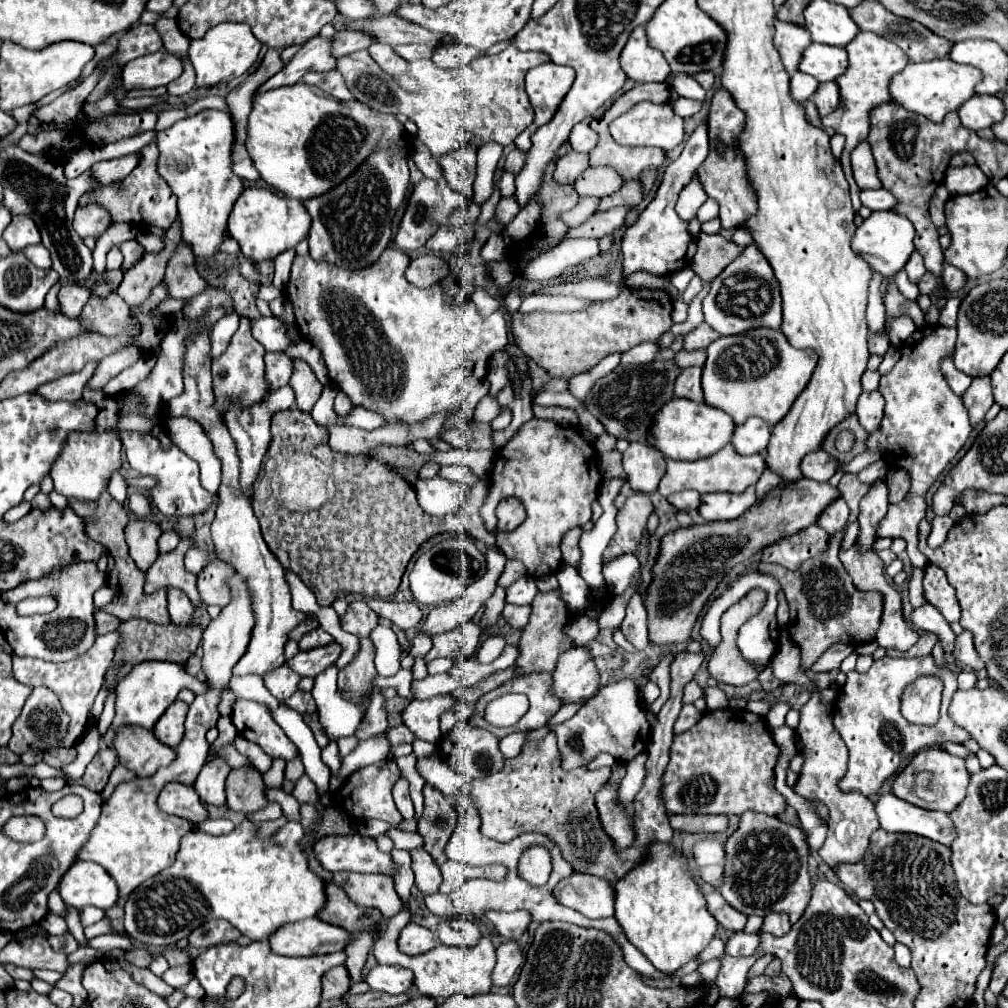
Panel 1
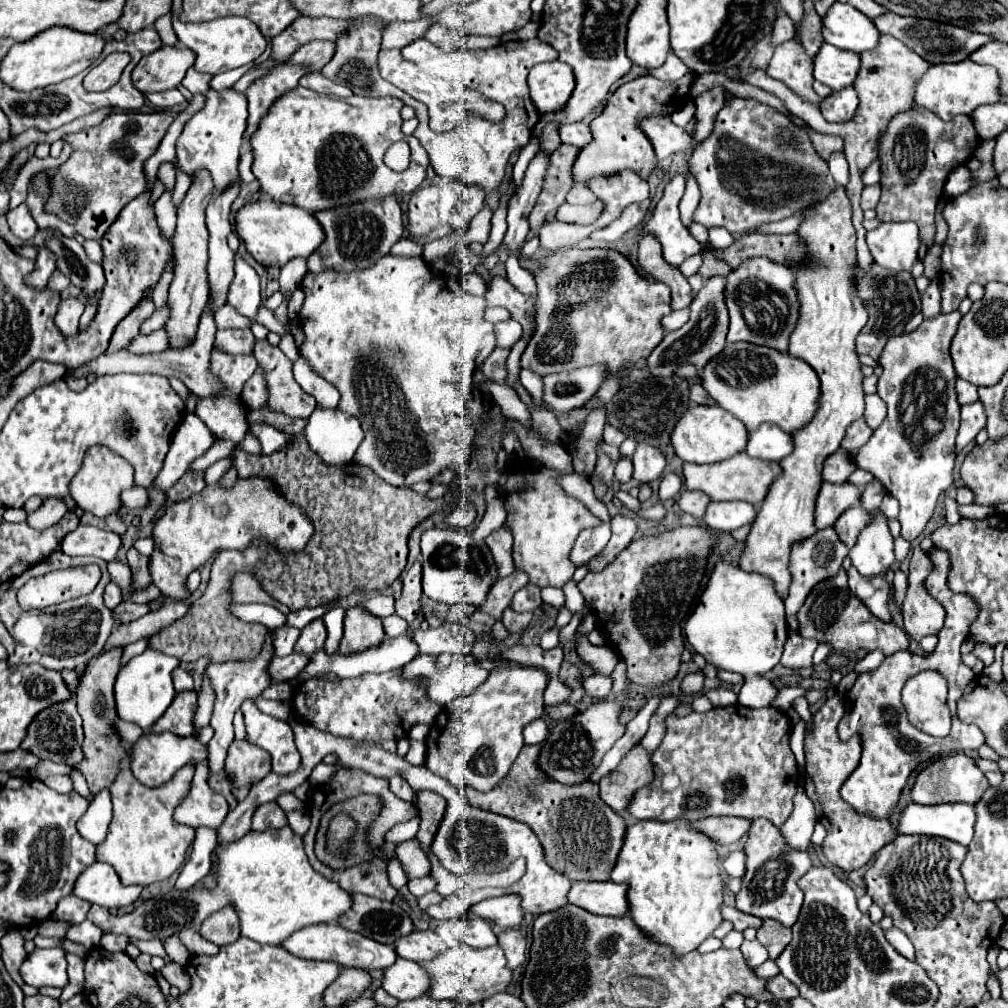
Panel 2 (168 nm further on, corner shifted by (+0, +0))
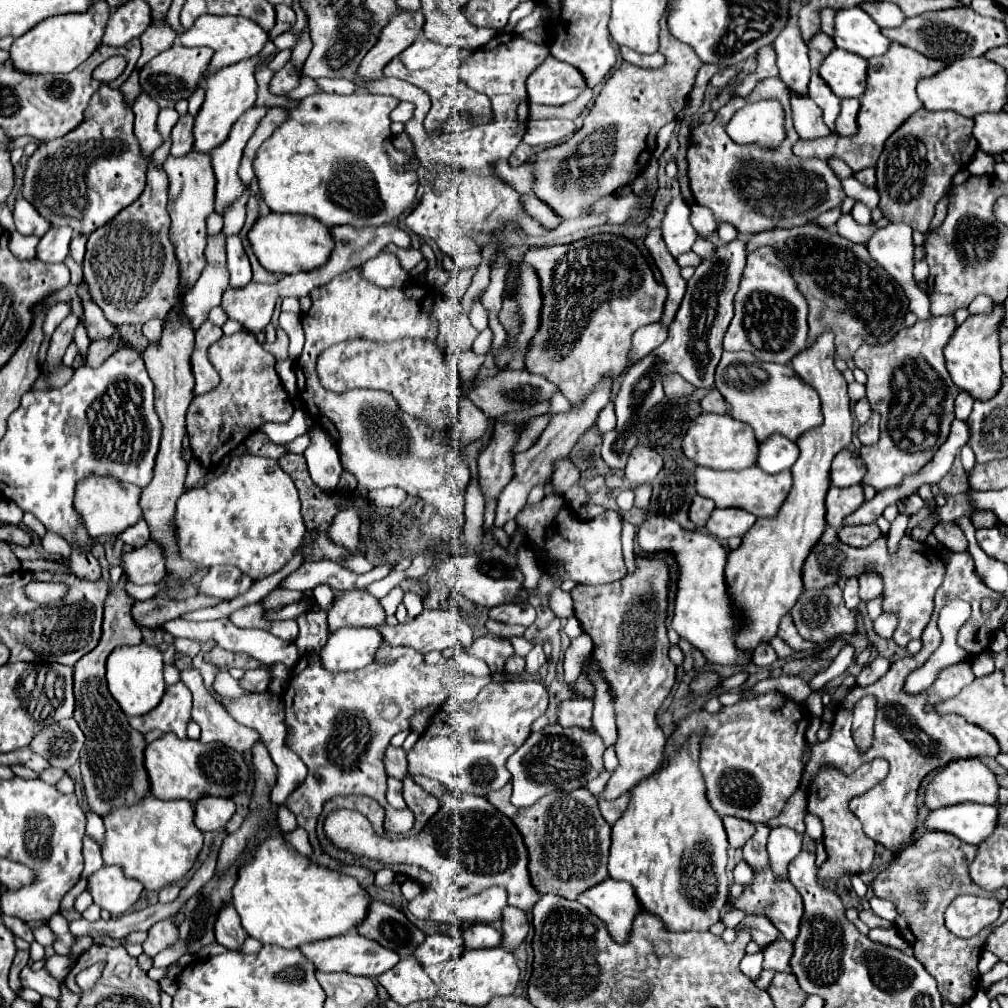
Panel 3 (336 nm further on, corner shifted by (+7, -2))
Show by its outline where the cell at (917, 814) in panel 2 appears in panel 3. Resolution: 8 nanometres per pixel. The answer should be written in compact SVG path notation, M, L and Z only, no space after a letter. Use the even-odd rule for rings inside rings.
M959 803L931 811L925 819L927 829L959 835L965 843L979 845L997 827L999 807L981 803Z

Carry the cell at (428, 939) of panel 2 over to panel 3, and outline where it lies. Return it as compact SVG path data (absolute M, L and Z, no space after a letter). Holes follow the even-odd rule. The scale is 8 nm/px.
M429 935L423 945L419 945L419 951L415 951L415 957L423 965L435 965L449 959L455 959L463 953L463 945L459 945L449 935Z

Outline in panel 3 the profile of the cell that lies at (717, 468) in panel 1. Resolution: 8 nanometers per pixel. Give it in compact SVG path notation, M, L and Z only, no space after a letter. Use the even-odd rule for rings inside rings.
M697 467L697 493L701 497L713 499L717 507L739 507L747 509L755 517L775 517L783 501L791 491L791 471L781 471L777 475L769 475L759 467L749 467L743 471L715 471L709 467Z

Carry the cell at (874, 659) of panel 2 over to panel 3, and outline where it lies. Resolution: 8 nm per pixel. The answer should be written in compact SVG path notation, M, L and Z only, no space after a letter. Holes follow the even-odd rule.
M877 657L877 659L873 659L871 663L867 663L865 667L863 667L863 671L857 675L857 685L859 687L867 687L867 685L871 685L871 683L875 683L879 677L883 677L887 671L889 671L889 661L885 659L885 657Z

